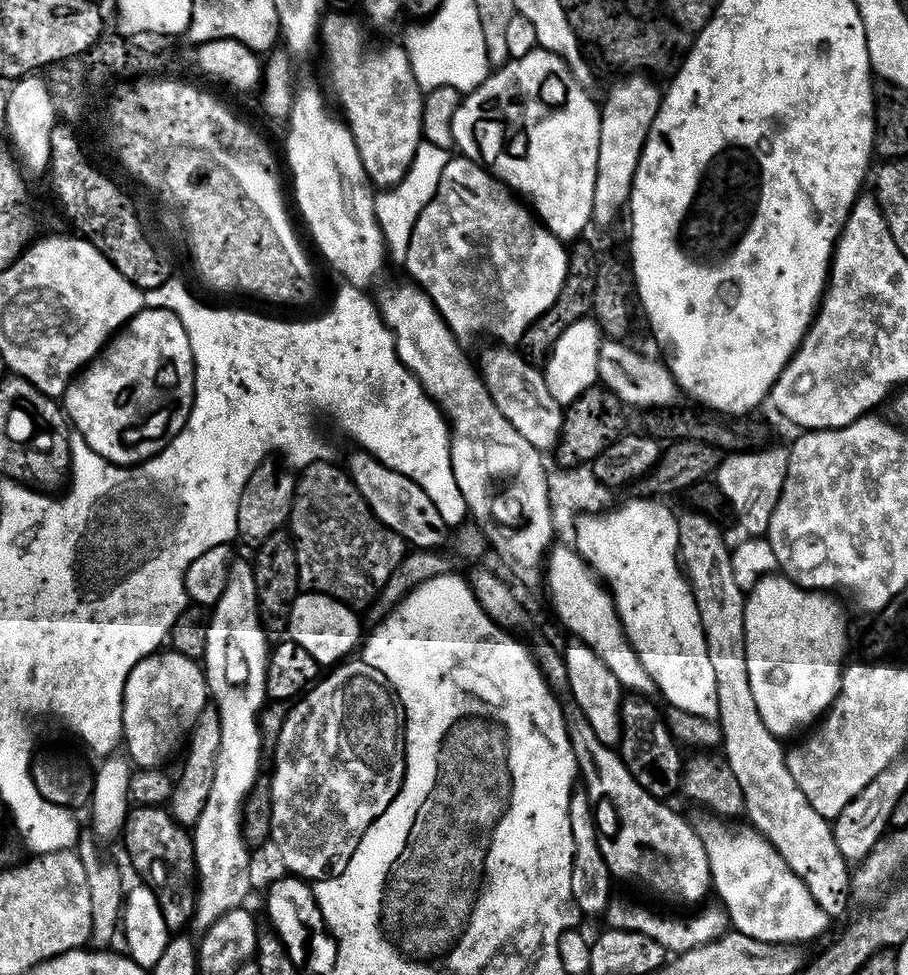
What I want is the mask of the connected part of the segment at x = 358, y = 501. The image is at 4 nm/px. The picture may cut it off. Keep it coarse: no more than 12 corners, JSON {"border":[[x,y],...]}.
{"border":[[330,461],[299,469],[301,589],[364,610],[406,541]]}

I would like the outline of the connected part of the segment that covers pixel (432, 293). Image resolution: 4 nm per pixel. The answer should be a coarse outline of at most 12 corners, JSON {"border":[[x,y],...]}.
{"border":[[456,154],[402,263],[457,340],[512,346],[570,252]]}

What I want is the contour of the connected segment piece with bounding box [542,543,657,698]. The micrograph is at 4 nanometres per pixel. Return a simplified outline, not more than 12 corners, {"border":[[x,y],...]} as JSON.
{"border":[[575,547],[547,553],[557,622],[621,689],[657,691],[613,593]]}

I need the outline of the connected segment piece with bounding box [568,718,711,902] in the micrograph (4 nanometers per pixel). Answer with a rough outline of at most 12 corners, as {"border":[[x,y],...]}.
{"border":[[582,718],[568,724],[615,878],[711,889],[703,837]]}

